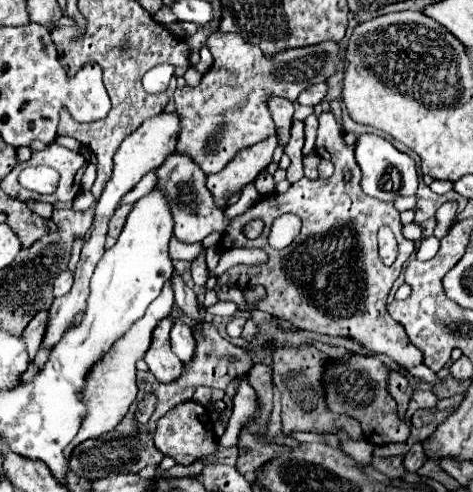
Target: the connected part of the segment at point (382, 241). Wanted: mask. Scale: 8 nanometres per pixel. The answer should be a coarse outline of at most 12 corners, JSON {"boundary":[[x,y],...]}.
{"boundary":[[388,226],[378,232],[380,258],[386,260],[386,246],[396,246],[396,238]]}

